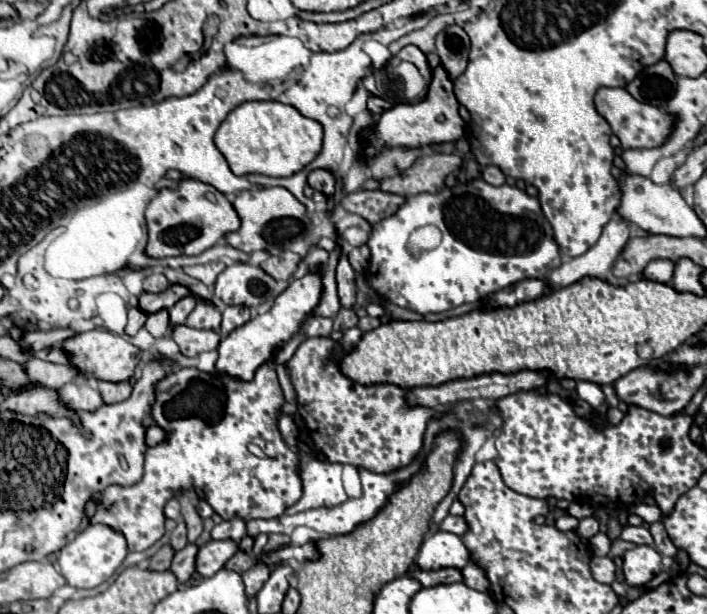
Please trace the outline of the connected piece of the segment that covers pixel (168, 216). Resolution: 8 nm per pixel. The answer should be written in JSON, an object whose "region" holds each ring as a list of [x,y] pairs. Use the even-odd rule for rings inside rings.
{"region":[[[181,180],[177,188],[163,188],[147,204],[145,210],[149,242],[145,254],[149,258],[167,258],[181,254],[201,254],[215,246],[227,232],[241,226],[231,202],[213,186],[199,180]]]}

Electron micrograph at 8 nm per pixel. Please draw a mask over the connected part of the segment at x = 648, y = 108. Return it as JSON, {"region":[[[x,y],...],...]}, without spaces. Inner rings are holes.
{"region":[[[599,88],[595,98],[597,112],[609,122],[613,134],[621,140],[621,148],[655,148],[665,142],[665,138],[671,134],[675,118],[661,108],[655,108],[651,104],[637,102],[625,88]]]}

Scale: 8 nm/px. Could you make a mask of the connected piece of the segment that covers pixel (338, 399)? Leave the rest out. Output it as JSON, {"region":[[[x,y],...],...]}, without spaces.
{"region":[[[307,338],[287,362],[297,392],[295,418],[301,430],[329,462],[347,462],[371,472],[391,472],[409,464],[421,450],[427,420],[441,416],[441,412],[423,406],[409,408],[405,404],[405,390],[399,386],[361,386],[345,378],[339,372],[337,360],[349,350],[341,350],[335,360],[325,366],[333,346],[335,342],[331,338]]]}

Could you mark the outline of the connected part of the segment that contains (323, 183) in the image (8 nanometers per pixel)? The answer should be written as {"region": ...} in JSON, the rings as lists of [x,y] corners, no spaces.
{"region":[[[313,170],[308,175],[307,183],[313,190],[319,190],[319,192],[327,194],[327,198],[333,198],[337,178],[331,170]]]}

